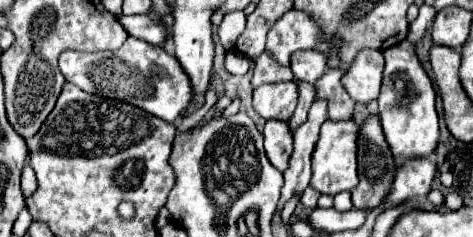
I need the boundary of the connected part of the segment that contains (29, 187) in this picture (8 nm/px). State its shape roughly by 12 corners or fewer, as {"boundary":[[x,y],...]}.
{"boundary":[[29,166],[21,172],[21,190],[27,198],[37,188],[37,178],[29,174]]}

